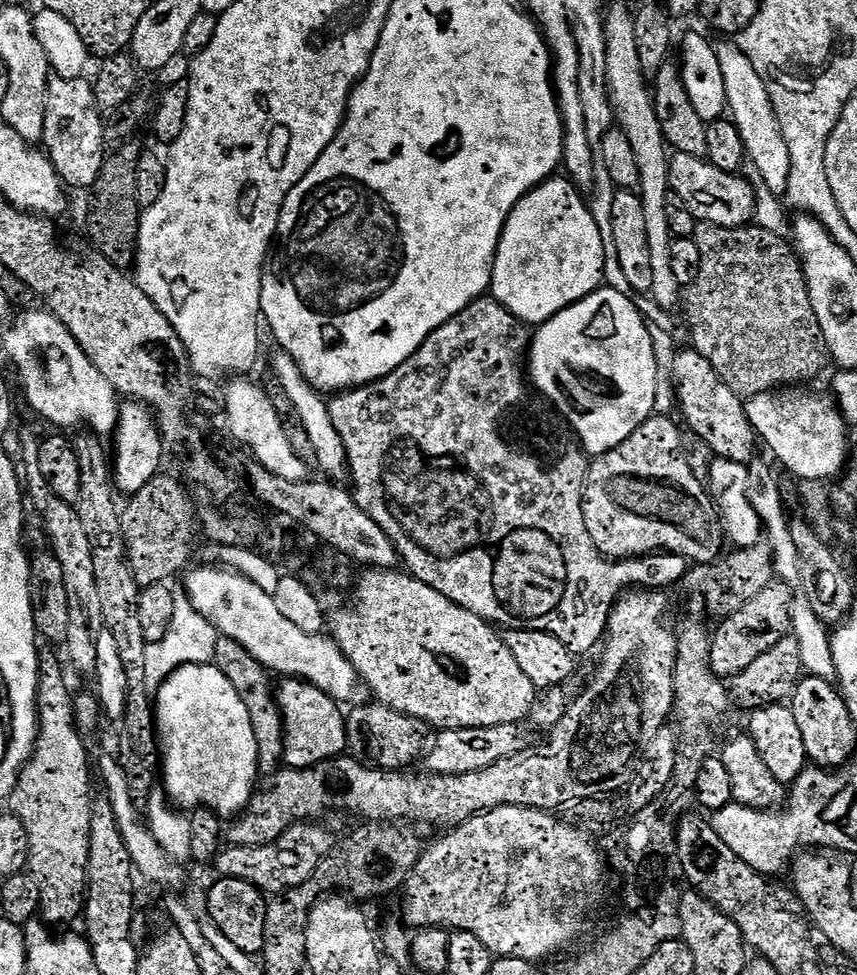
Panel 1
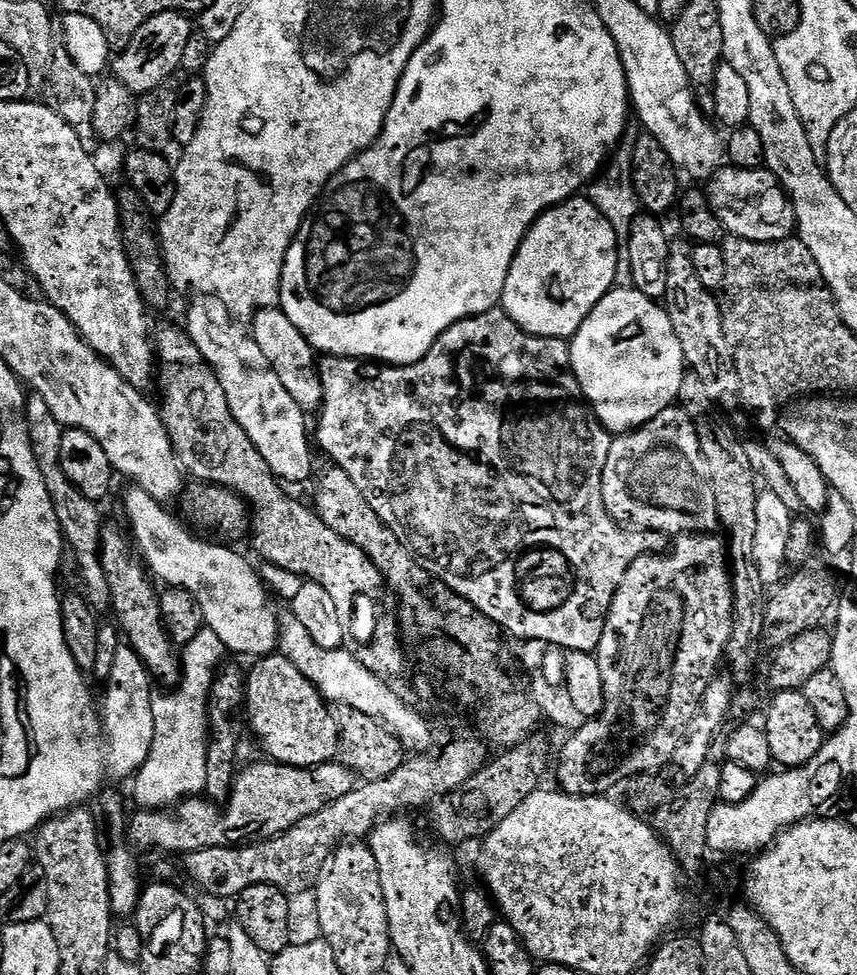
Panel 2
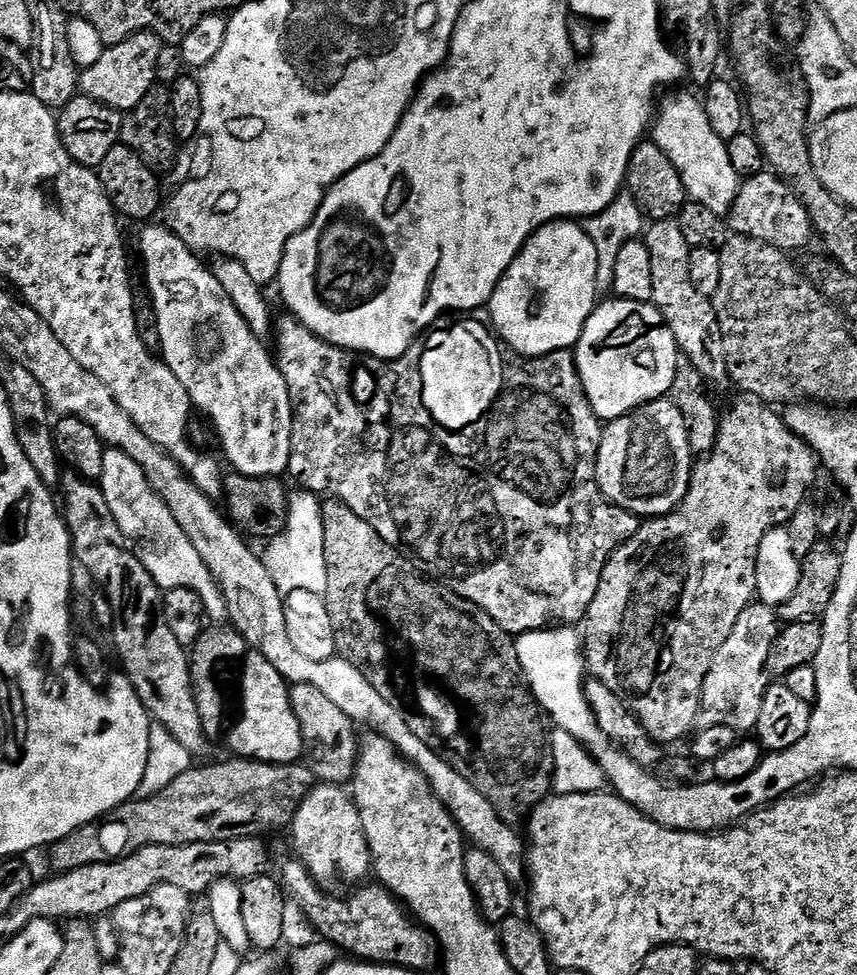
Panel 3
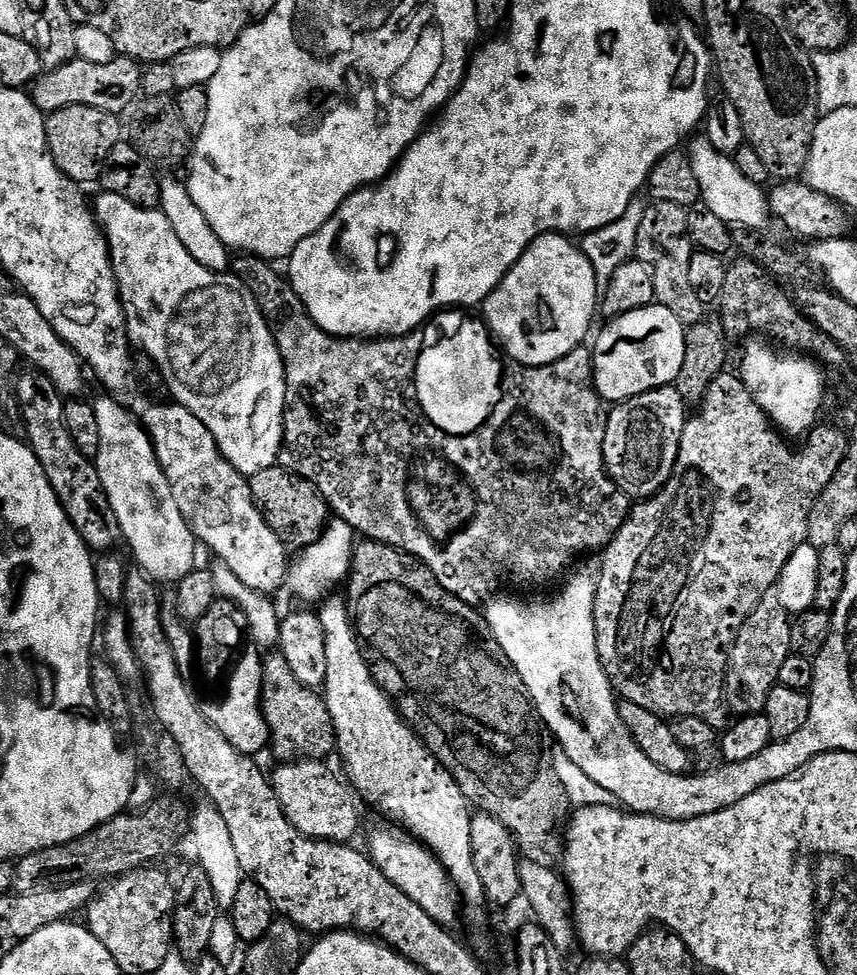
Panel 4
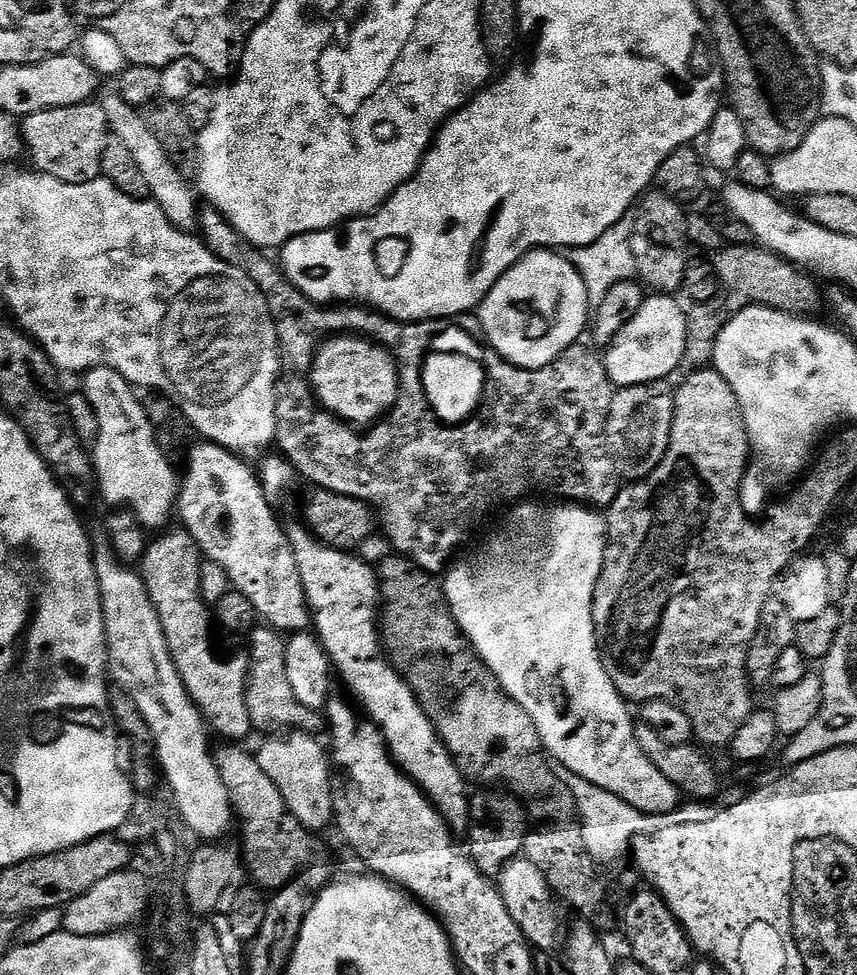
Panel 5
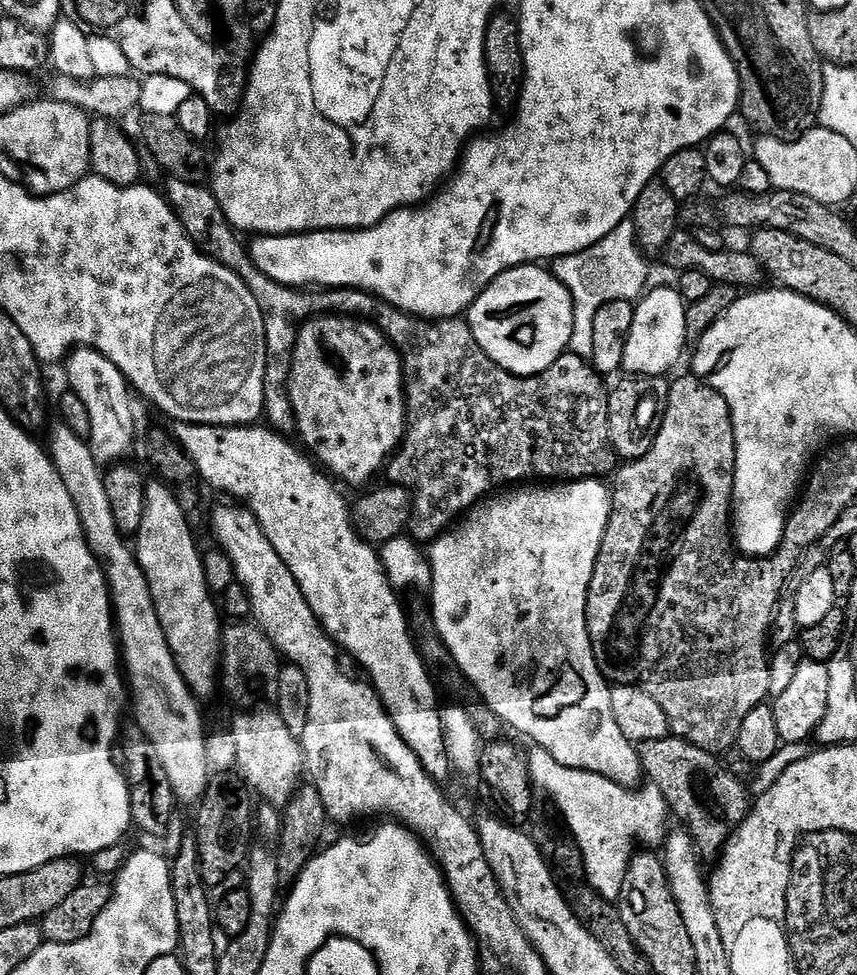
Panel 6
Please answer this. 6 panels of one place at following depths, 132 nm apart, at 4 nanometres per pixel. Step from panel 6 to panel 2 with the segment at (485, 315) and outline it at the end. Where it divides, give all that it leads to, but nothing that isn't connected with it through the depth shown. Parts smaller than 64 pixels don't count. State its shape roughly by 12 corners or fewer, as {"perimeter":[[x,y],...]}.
{"perimeter":[[580,194],[541,212],[504,313],[574,336],[617,283],[617,229]]}

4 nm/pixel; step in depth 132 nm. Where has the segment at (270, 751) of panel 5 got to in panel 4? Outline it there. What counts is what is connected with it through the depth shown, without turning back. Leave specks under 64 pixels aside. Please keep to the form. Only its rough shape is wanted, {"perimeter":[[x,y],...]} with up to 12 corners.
{"perimeter":[[320,762],[281,763],[270,783],[303,836],[335,841],[353,793]]}

